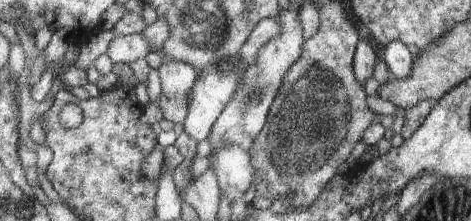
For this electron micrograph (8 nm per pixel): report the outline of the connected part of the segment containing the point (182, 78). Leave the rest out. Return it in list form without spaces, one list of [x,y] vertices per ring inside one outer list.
[[[179,60],[164,63],[157,70],[162,79],[162,94],[157,104],[167,120],[184,124],[199,71],[193,65]]]

